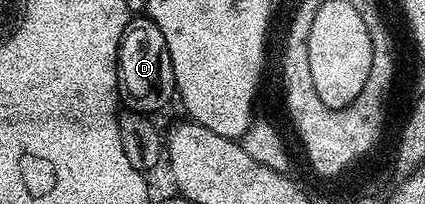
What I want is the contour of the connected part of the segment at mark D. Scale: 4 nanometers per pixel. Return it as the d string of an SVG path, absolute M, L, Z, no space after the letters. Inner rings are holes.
M140 17L124 31L120 51L116 53L118 89L127 109L152 116L155 110L162 109L171 98L177 97L177 88L174 68L170 64L170 52L166 48L166 36L162 36L158 24L154 24L151 18Z

